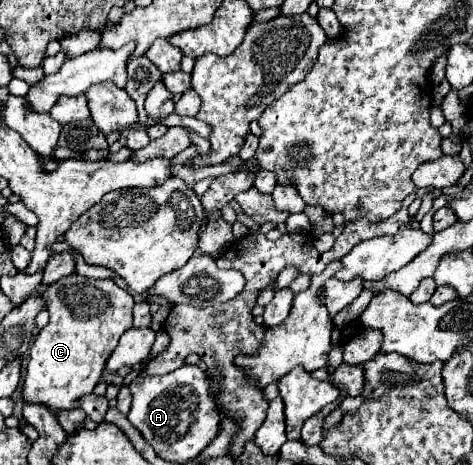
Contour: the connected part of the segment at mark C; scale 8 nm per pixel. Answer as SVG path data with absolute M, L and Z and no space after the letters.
M69 274L45 288L49 324L39 330L23 384L25 402L41 402L57 410L71 410L73 402L93 392L103 374L105 360L117 346L121 334L133 326L133 296L113 280L95 280Z

